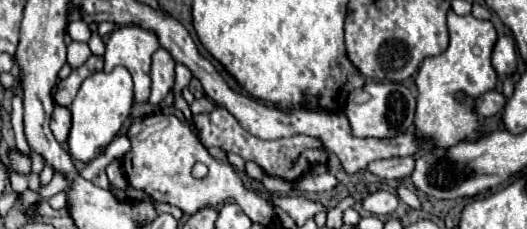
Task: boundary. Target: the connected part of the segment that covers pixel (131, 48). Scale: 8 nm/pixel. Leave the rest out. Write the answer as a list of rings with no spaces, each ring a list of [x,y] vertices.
[[[124,25],[112,31],[106,53],[104,53],[104,71],[112,71],[122,65],[130,71],[134,81],[134,101],[146,103],[150,93],[150,63],[152,53],[160,47],[154,33],[136,27]]]

